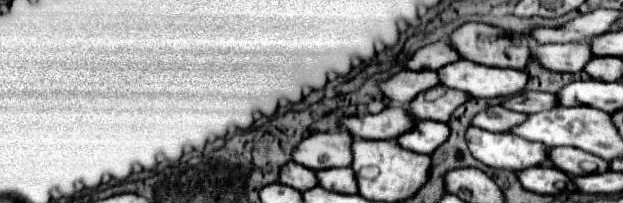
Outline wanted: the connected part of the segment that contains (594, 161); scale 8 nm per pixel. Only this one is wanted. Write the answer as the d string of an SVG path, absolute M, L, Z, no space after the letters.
M551 147L547 149L547 159L553 167L563 169L565 173L605 173L607 161L585 153L577 147Z

